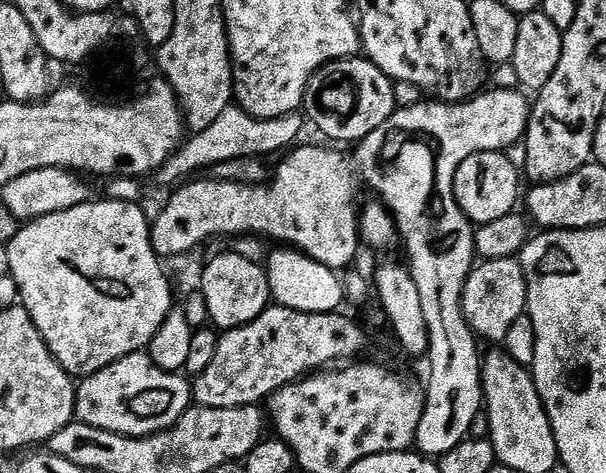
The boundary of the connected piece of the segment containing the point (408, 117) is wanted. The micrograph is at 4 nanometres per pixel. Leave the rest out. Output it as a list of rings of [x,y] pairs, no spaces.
[[[492,88],[487,92],[481,92],[474,98],[469,98],[467,102],[442,102],[439,100],[425,100],[417,104],[414,108],[406,108],[405,110],[397,109],[395,114],[390,116],[390,120],[386,124],[382,124],[382,128],[378,128],[369,138],[365,138],[359,143],[360,150],[360,166],[364,169],[364,174],[368,177],[368,182],[377,190],[379,201],[388,207],[389,211],[398,221],[402,236],[408,240],[408,250],[412,253],[412,262],[410,261],[410,269],[416,276],[418,284],[418,292],[422,296],[422,312],[426,312],[426,324],[428,325],[428,358],[432,360],[432,379],[426,385],[426,405],[424,407],[424,416],[422,424],[419,425],[419,432],[416,434],[415,449],[425,456],[439,456],[450,452],[454,448],[458,448],[464,443],[464,439],[469,437],[472,432],[472,425],[476,418],[481,417],[482,407],[485,405],[484,397],[484,379],[482,377],[482,353],[476,347],[478,343],[477,335],[473,334],[472,327],[468,325],[468,321],[464,318],[464,285],[468,279],[468,275],[474,269],[474,261],[477,257],[476,252],[476,230],[473,223],[467,221],[463,214],[458,212],[456,205],[456,193],[454,192],[454,180],[458,168],[462,164],[462,160],[466,160],[470,156],[474,156],[478,152],[486,152],[487,150],[507,151],[507,146],[512,146],[516,141],[525,137],[528,123],[530,121],[530,102],[523,98],[525,95],[519,89],[503,89]]]

